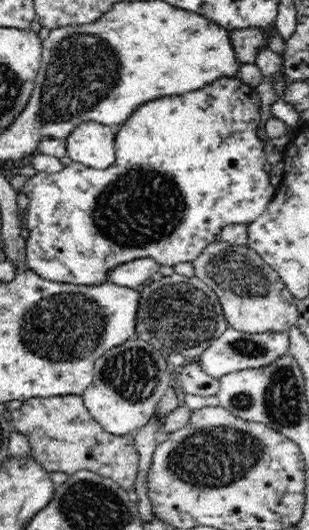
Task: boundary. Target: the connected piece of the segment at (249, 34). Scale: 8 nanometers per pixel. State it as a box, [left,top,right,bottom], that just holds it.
[230,27,270,64]

